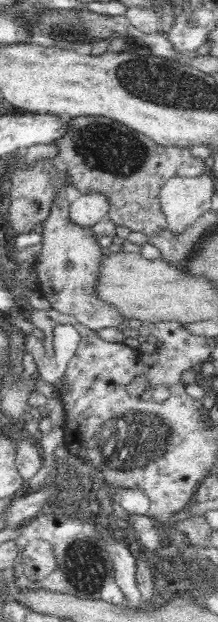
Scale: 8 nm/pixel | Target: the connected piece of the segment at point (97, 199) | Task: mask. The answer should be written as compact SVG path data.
M86 193L70 204L69 219L80 227L92 227L108 213L107 197L99 193Z

